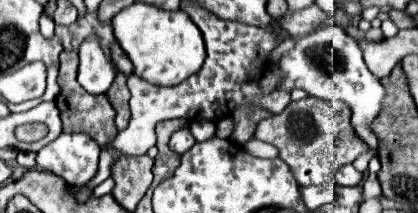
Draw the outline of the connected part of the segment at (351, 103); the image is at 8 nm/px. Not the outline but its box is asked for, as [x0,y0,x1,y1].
[278,24,384,150]

